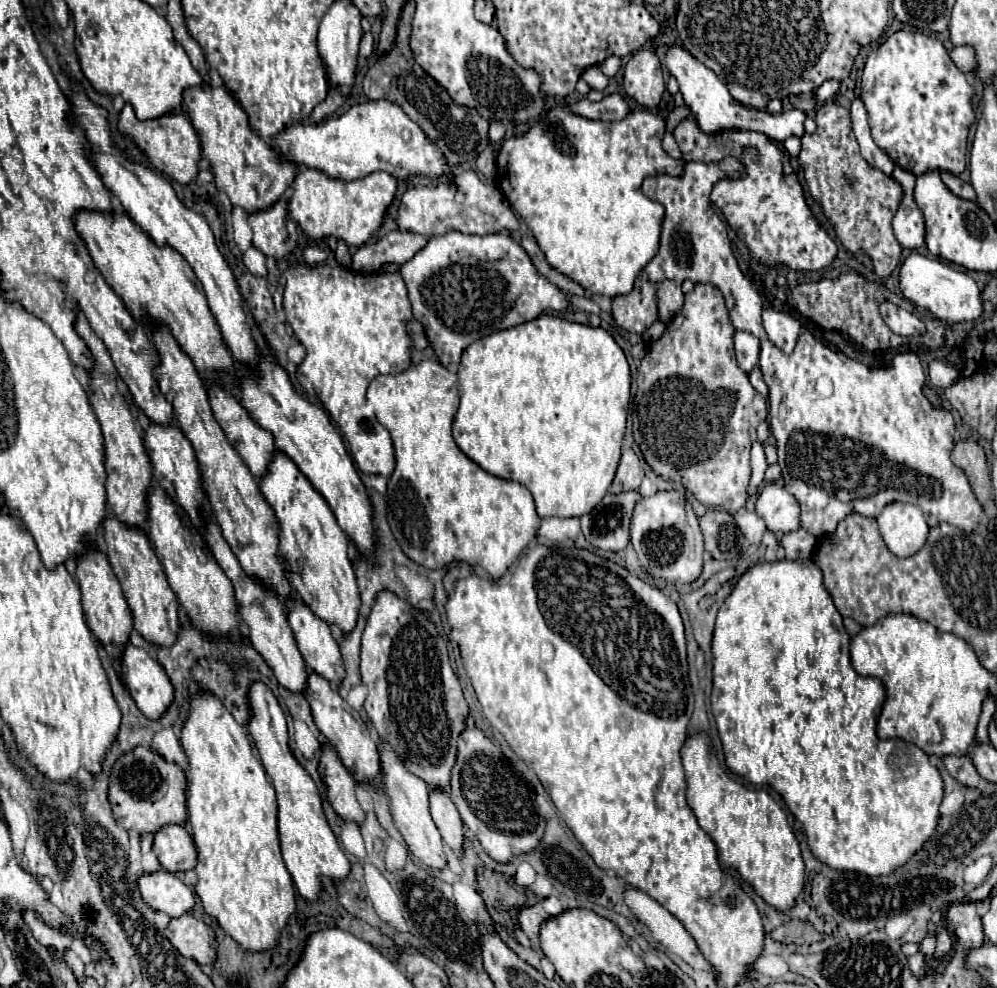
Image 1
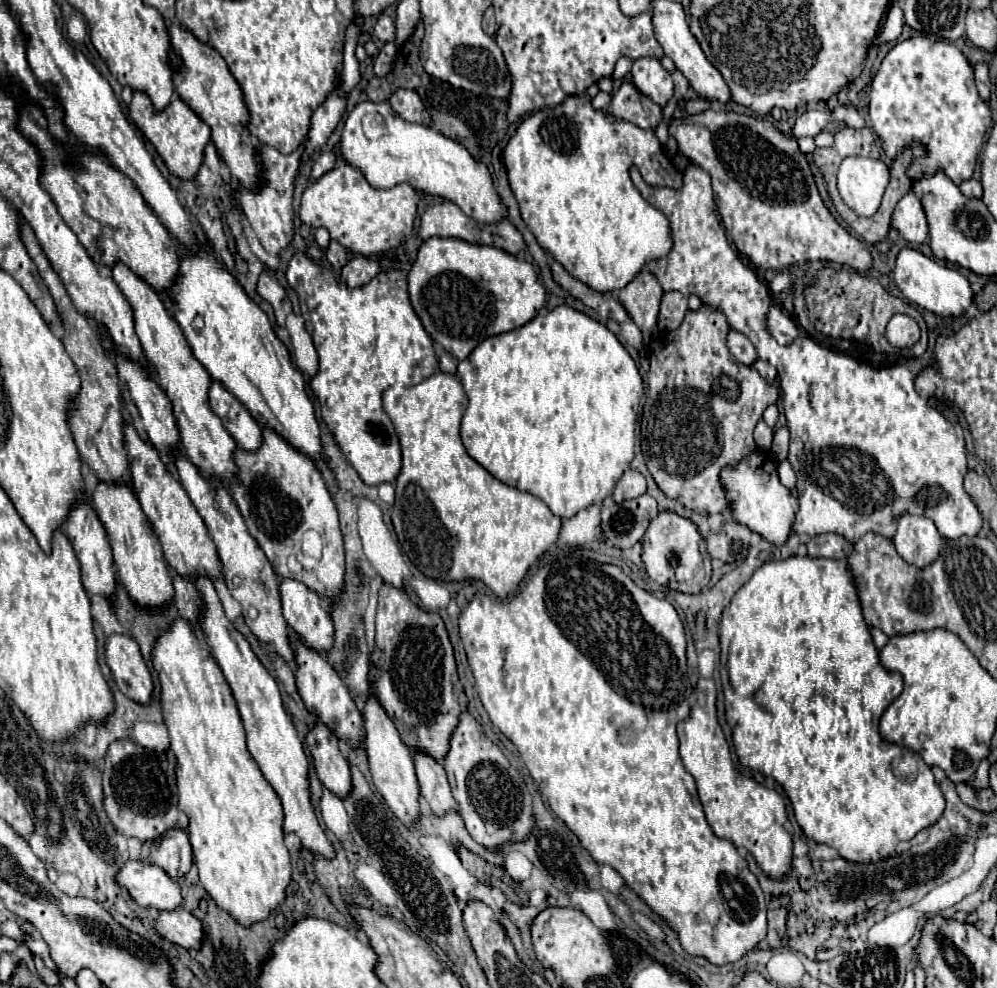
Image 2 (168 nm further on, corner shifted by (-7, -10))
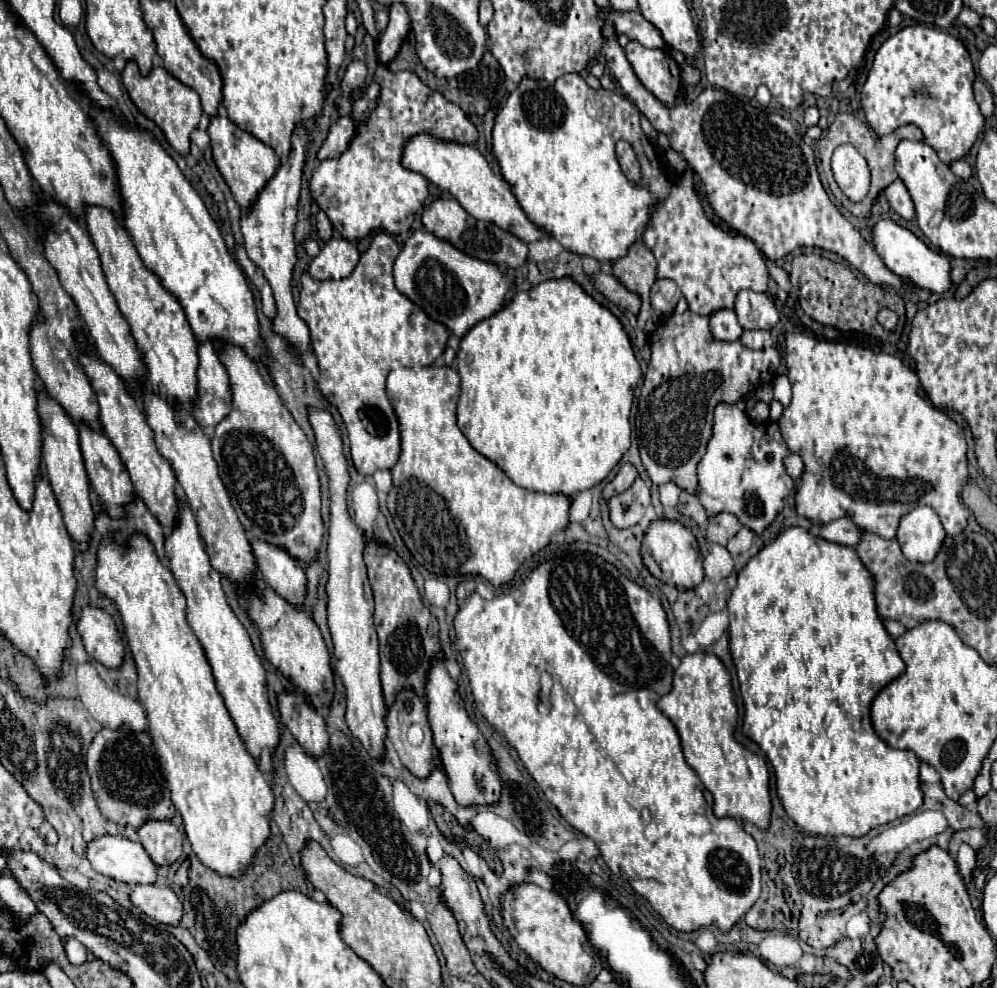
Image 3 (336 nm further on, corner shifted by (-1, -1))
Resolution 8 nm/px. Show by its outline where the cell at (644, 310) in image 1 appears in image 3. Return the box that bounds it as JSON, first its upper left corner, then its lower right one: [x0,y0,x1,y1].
[614,240,656,328]

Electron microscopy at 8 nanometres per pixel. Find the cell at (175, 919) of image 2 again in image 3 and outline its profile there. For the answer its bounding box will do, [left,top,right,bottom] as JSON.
[130,884,182,926]

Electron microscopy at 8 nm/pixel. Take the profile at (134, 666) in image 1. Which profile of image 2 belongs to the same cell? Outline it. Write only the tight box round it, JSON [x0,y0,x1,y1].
[106,635,154,705]

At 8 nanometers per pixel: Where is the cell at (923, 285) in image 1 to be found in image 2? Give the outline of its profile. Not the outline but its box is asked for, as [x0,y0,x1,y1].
[894,249,974,317]

